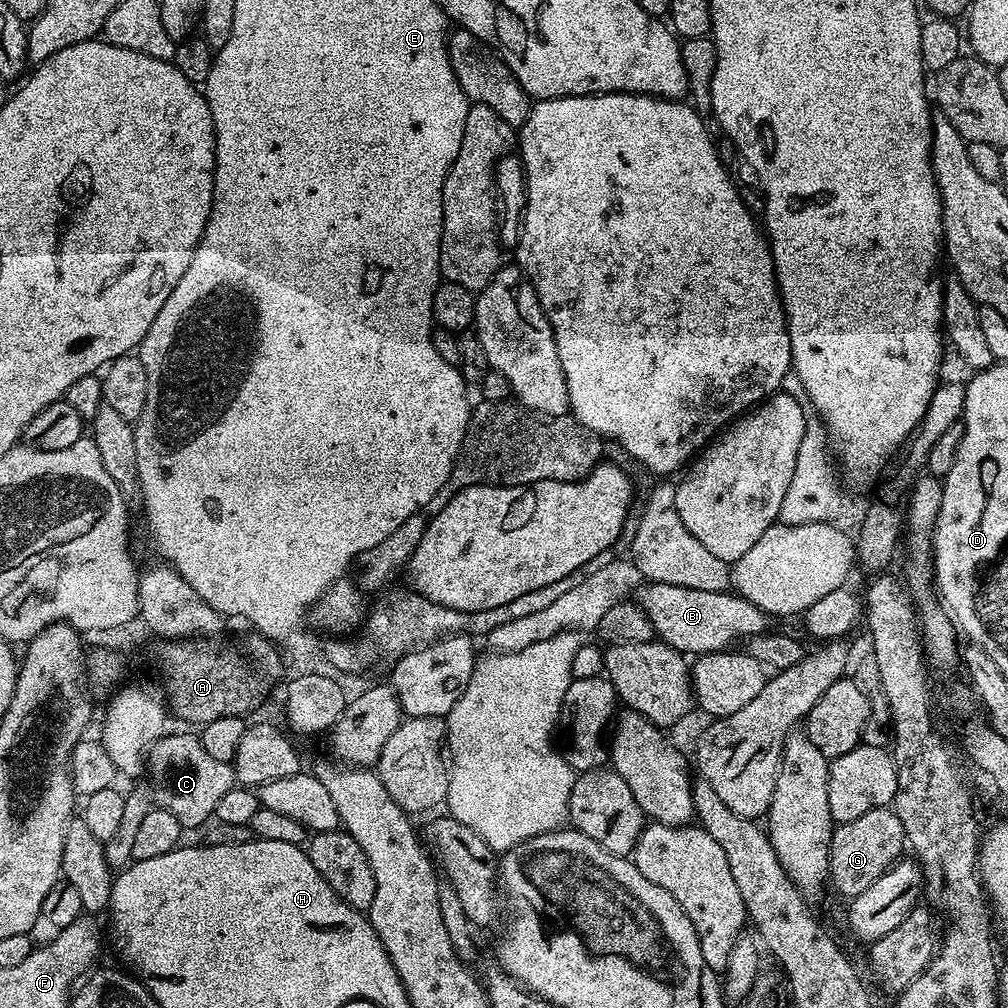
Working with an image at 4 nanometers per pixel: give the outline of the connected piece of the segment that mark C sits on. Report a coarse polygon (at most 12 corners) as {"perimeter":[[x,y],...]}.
{"perimeter":[[199,735],[148,751],[155,803],[184,830],[207,825],[234,787],[233,765]]}

